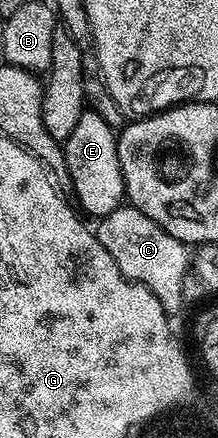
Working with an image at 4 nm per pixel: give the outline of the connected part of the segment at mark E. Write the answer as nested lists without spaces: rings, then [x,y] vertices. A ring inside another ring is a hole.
[[[86,110],[76,123],[75,130],[71,130],[71,138],[63,141],[67,170],[73,183],[72,195],[77,196],[76,203],[80,211],[90,212],[94,218],[114,212],[122,207],[126,199],[123,170],[119,166],[117,137],[118,133],[98,112]]]

